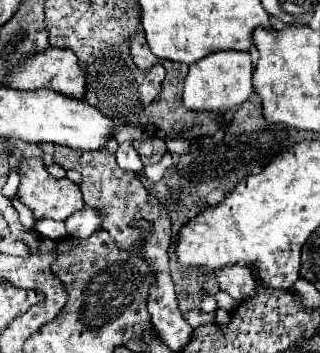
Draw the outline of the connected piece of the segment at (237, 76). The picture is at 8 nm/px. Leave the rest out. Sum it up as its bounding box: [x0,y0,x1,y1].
[183,50,253,112]

